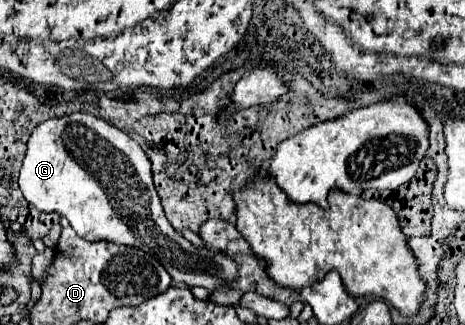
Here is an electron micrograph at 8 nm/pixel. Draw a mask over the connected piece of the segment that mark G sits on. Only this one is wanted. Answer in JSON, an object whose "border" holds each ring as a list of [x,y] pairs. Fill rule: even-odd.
{"border":[[[73,112],[63,118],[53,118],[39,124],[29,142],[27,154],[21,166],[19,188],[29,204],[33,204],[41,212],[57,212],[69,220],[73,230],[89,242],[105,240],[123,246],[135,246],[143,252],[155,256],[171,278],[183,286],[203,286],[209,292],[215,292],[233,280],[239,278],[239,266],[225,252],[211,250],[205,246],[193,246],[181,232],[177,232],[165,218],[157,190],[151,178],[151,162],[141,150],[141,146],[129,138],[123,130],[113,124],[95,118],[89,112]]]}

